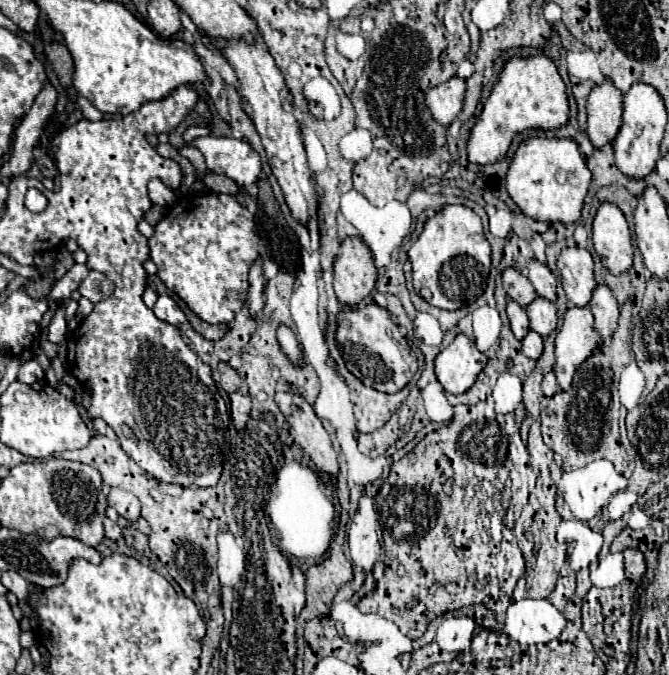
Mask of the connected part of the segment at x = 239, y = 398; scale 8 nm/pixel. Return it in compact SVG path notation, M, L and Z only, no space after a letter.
M234 393L234 395L230 395L230 403L231 419L234 421L236 429L244 429L248 415L250 415L250 397L242 395L242 393Z

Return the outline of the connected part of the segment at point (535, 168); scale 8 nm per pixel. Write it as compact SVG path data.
M532 137L518 147L508 169L506 189L526 217L546 223L576 223L582 213L590 179L592 173L588 171L586 159L574 141Z

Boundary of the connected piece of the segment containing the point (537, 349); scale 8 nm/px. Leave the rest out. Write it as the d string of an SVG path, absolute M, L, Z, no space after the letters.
M530 331L524 341L522 341L522 353L528 357L528 359L538 359L542 355L542 337L534 331Z

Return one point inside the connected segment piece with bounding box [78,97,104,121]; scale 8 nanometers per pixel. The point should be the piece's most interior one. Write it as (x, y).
(89, 111)

